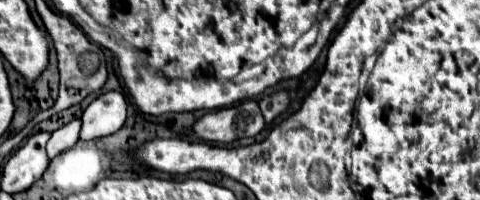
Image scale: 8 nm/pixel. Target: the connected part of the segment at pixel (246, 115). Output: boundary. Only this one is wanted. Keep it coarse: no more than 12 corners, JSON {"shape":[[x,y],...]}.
{"shape":[[255,100],[205,114],[193,124],[201,140],[229,144],[263,130]]}

